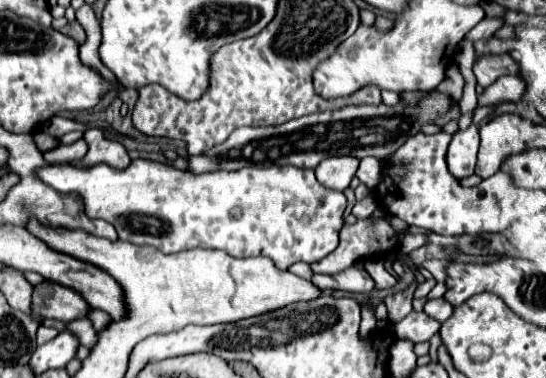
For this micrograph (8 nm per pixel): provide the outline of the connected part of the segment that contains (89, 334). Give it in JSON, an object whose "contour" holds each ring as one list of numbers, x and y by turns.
{"contour":[[87,317,67,323,67,331,71,331,79,339,79,343,85,345,85,347,93,347,95,341,97,341,97,331]]}

